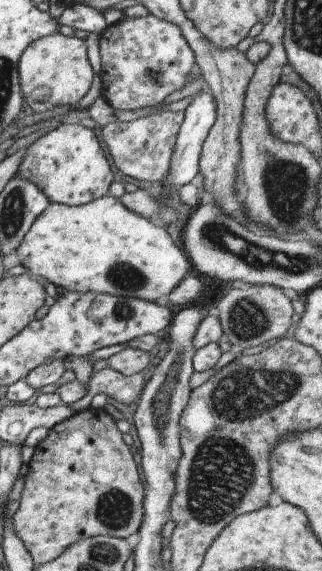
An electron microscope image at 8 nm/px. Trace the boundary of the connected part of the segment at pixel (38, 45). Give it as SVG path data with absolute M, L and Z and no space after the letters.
M59 32L29 43L19 56L17 73L20 94L32 111L37 113L49 111L57 105L76 105L93 81L91 65L85 56L85 41Z

